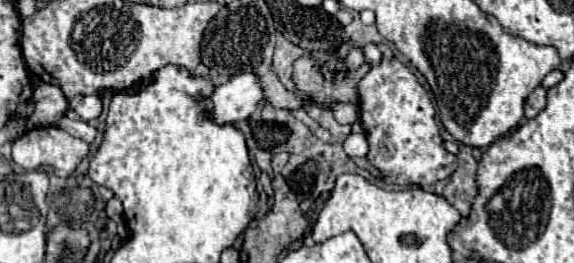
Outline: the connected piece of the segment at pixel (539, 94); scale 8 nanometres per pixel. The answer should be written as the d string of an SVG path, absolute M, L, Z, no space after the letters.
M537 87L525 101L525 117L533 119L545 107L545 89Z

